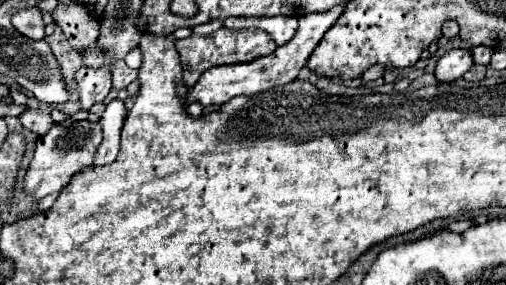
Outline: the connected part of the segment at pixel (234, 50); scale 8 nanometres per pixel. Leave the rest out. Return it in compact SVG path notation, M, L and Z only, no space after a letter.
M220 28L218 32L210 34L210 36L196 36L192 34L190 38L184 40L176 40L176 50L180 52L180 60L182 60L182 68L184 68L184 82L188 88L192 88L198 78L202 76L202 72L206 72L208 68L214 66L222 66L222 64L238 64L238 62L250 62L258 56L266 56L272 54L276 50L276 42L270 38L268 32L264 30L228 30L228 28Z

